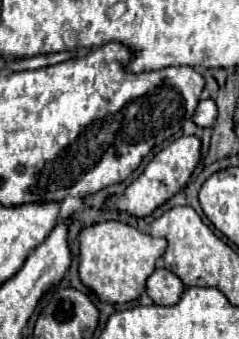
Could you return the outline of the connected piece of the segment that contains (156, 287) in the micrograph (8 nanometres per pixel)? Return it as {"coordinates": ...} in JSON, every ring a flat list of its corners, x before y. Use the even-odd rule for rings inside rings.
{"coordinates":[[157,268,149,278,147,278,147,294,149,298,159,304,159,306,173,306,179,302,185,286,183,282,169,270]]}

